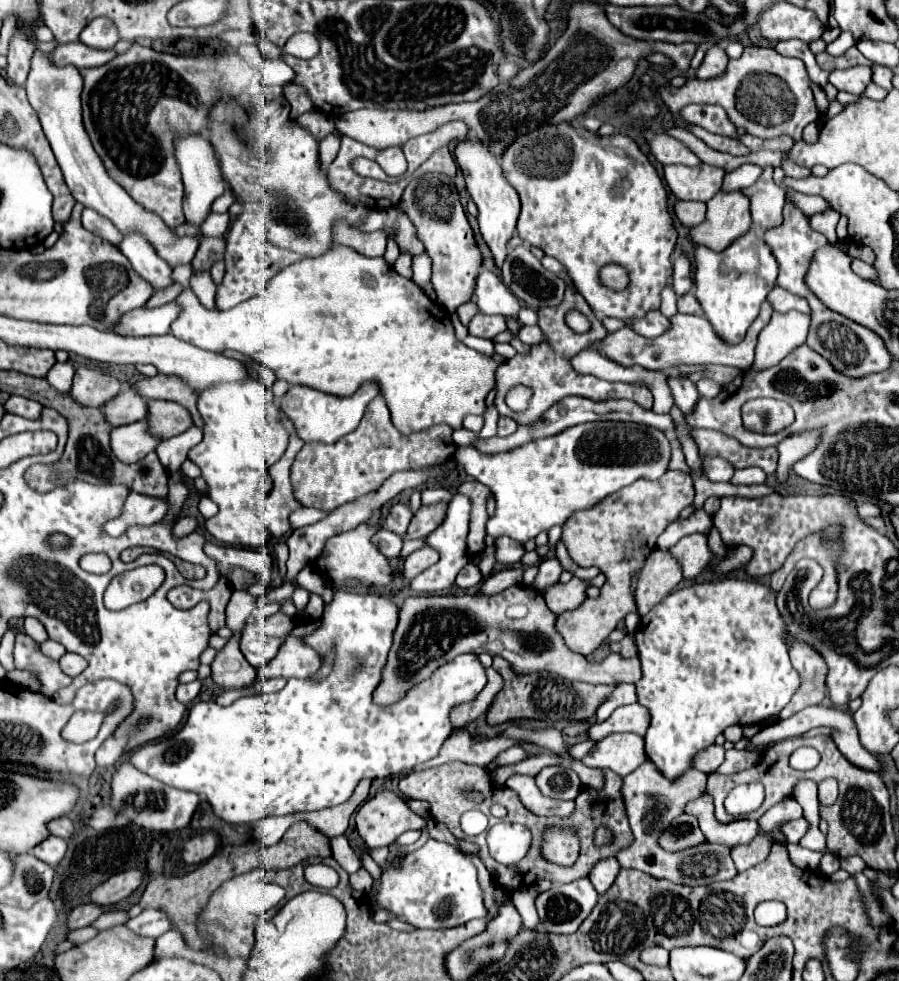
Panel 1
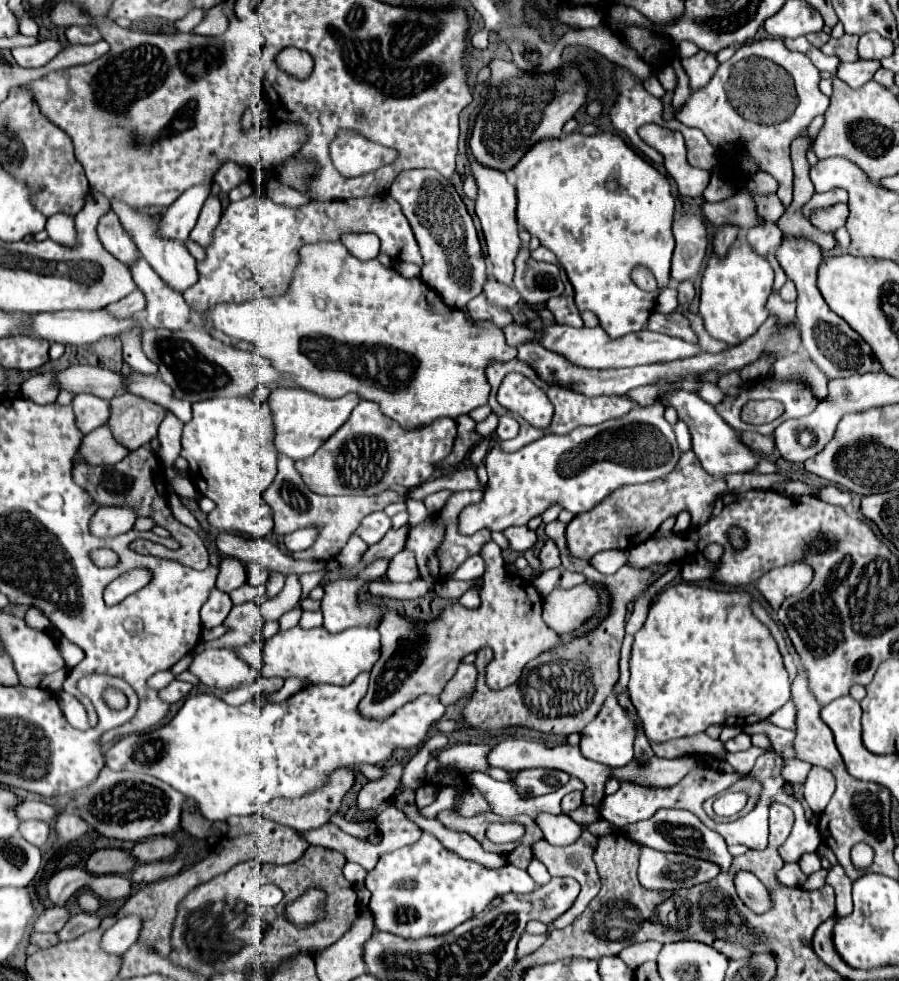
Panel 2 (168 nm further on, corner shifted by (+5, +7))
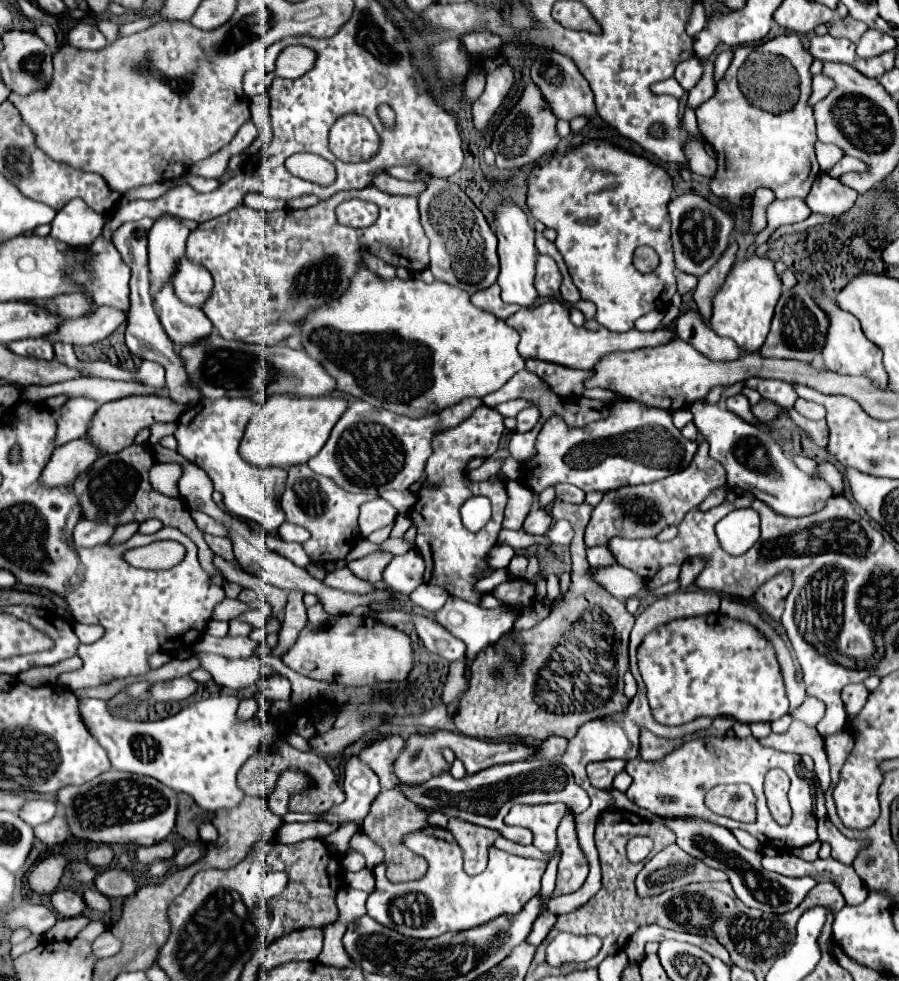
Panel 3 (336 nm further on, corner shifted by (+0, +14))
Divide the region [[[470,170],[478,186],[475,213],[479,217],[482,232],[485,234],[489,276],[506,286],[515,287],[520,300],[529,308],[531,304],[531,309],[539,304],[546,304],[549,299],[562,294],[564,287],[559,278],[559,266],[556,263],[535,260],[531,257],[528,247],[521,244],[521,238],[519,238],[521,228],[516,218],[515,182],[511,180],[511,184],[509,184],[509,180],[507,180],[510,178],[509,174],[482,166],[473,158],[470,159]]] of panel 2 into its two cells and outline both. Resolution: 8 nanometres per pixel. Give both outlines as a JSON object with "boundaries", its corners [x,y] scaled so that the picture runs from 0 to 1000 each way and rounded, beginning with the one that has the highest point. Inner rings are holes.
{"boundaries":[[[[526,161],[523,162],[523,173],[532,190],[528,217],[533,221],[536,236],[539,239],[541,264],[545,273],[544,281],[558,287],[558,290],[563,290],[563,292],[572,293],[571,284],[574,274],[572,268],[578,253],[582,252],[580,243],[577,243],[580,232],[574,222],[575,197],[573,186],[568,183],[568,188],[566,188],[566,183],[564,183],[567,181],[566,177],[536,169]]],[[[580,252],[573,264],[572,293],[578,306],[586,313],[594,315],[600,310],[607,310],[616,302],[626,299],[622,271],[591,262],[587,252]]]]}

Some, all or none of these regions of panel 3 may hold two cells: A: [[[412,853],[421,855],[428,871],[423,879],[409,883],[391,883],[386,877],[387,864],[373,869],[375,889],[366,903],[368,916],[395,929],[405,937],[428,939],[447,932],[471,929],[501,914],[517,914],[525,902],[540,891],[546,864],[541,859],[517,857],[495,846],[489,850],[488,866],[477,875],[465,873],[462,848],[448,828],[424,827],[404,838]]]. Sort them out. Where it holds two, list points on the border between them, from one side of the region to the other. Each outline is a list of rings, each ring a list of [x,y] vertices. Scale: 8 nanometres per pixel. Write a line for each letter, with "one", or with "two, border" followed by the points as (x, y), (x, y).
A: one

